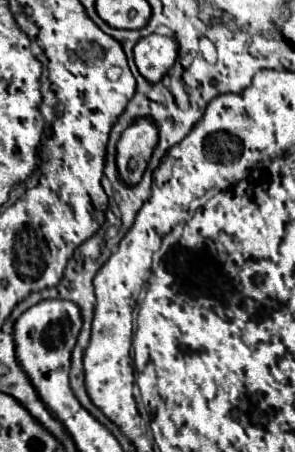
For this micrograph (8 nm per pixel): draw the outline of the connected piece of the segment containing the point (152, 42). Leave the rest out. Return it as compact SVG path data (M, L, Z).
M151 34L139 40L133 48L135 64L141 76L149 84L157 84L163 80L163 76L169 72L177 58L177 44L171 40L171 36L159 36Z

